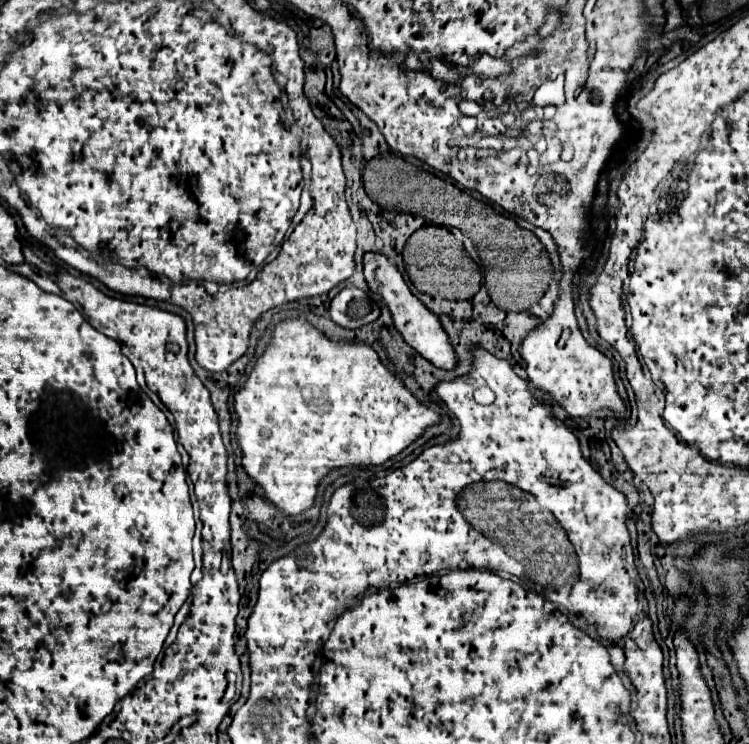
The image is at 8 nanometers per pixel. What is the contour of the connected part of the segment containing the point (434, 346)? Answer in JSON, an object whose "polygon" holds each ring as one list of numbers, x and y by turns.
{"polygon":[[366,252,364,254,364,276,366,276,366,284,368,288,382,296,384,304,388,306,390,314,392,314,392,320,394,320,394,326,396,330,402,334,402,338,418,352,422,354,426,360,430,360,434,366,438,368,446,368,446,370,452,370,456,366,456,356,454,356,454,350,448,342,448,336,438,320,438,316,434,316,408,288,404,276,398,272,398,268,384,256,384,254,378,254,378,252]]}

